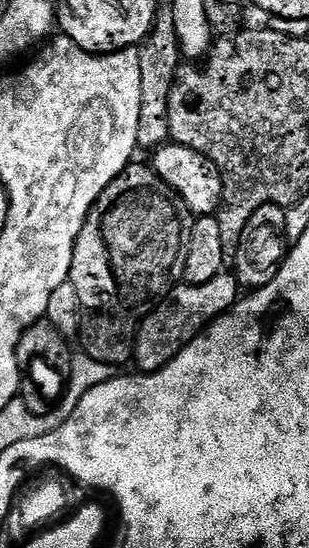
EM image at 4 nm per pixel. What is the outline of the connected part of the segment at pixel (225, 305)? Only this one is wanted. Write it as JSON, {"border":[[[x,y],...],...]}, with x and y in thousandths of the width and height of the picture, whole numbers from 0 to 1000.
{"border":[[[738,495],[709,498],[663,520],[573,520],[540,544],[479,573],[479,580],[453,588],[434,646],[443,675],[453,681],[505,681],[537,670],[641,609],[657,608],[699,580],[738,569],[780,542],[783,526],[761,504]]]}

